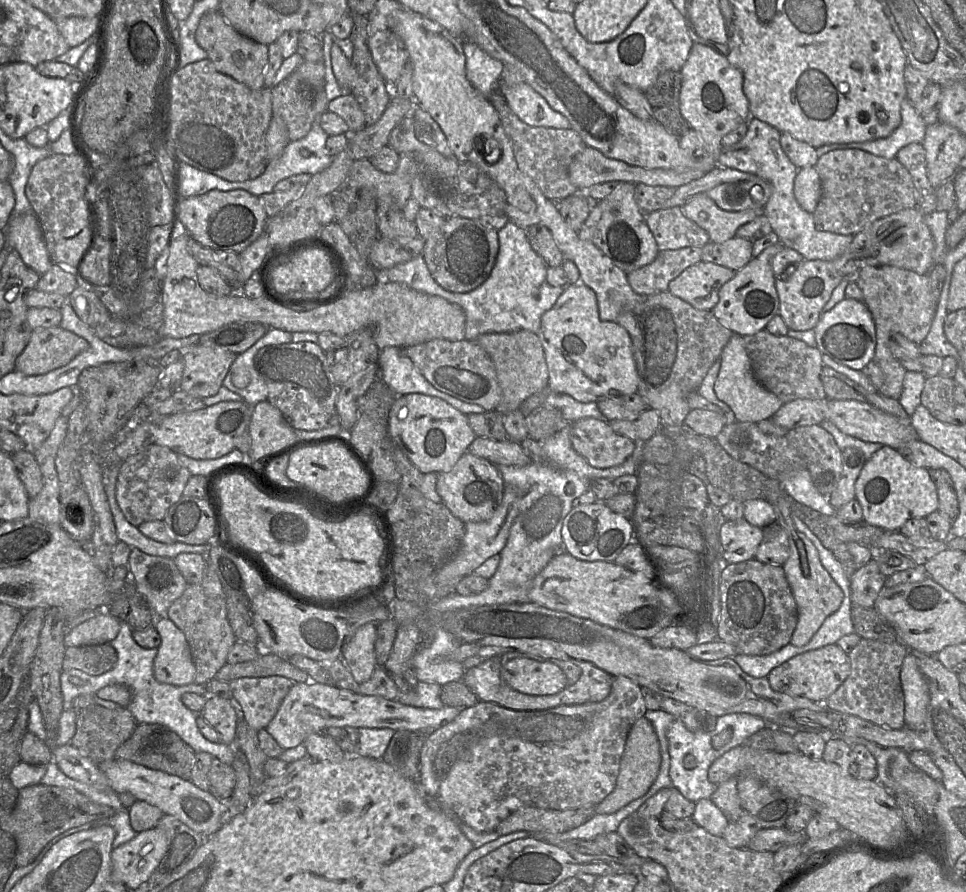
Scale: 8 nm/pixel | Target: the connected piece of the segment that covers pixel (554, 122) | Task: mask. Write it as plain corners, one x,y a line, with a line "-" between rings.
526,82
497,91
504,96
511,110
530,126
562,129
571,127
569,120
552,109
546,99

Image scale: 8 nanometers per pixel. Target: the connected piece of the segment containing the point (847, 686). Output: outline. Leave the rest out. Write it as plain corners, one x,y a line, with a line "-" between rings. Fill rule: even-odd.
863,639
848,654
850,673
839,688
823,703
828,710
851,714
883,728
902,729
904,694
900,681
901,665
910,650
900,641

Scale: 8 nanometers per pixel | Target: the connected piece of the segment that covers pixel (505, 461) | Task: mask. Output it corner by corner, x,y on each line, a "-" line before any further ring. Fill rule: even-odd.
477,436
468,446
467,452
485,458
493,464
526,466
532,462
520,442
515,440
498,441

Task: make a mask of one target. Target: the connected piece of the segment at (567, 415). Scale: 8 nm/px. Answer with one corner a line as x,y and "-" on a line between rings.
549,392
542,406
558,409
565,422
570,424
582,418
595,418
600,421
609,421
599,411
597,402
582,403
567,394

